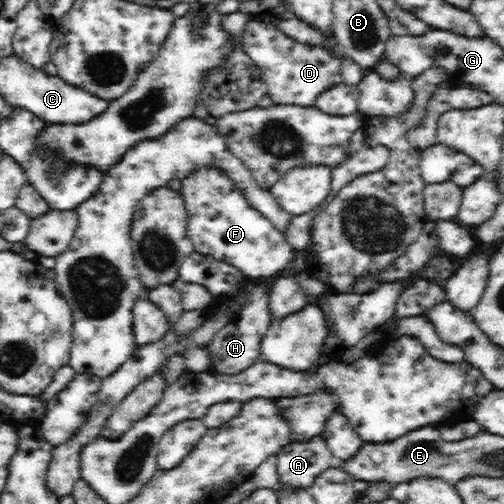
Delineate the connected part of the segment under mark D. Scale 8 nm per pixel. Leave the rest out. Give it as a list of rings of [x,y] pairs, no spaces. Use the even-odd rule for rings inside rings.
[[[249,20],[243,32],[243,49],[261,71],[274,104],[312,107],[322,92],[343,82],[342,62],[337,56],[314,44],[295,40],[272,23]]]

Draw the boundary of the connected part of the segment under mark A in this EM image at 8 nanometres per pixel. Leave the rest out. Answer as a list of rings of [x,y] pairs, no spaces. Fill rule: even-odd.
[[[320,435],[306,443],[292,442],[276,455],[279,488],[309,489],[320,474],[338,464]]]

